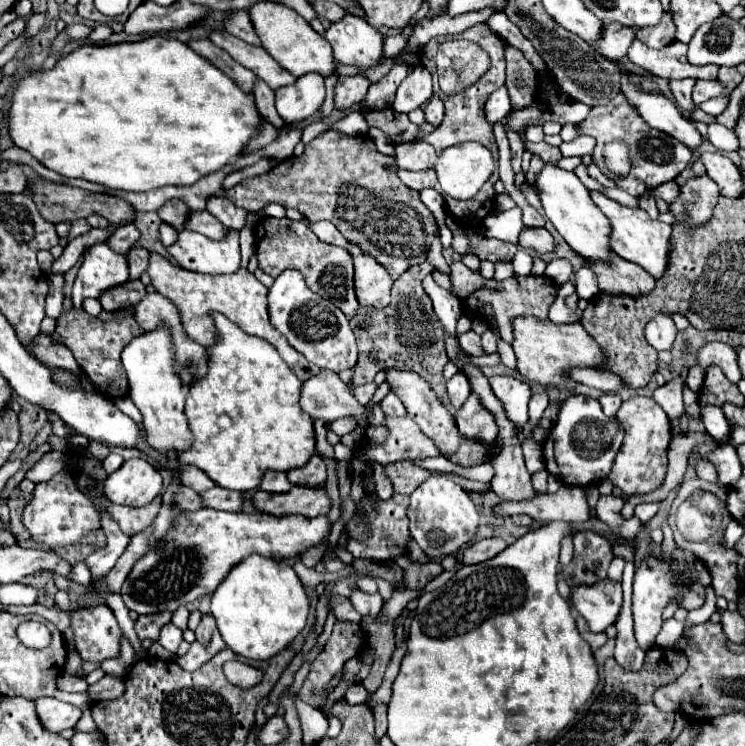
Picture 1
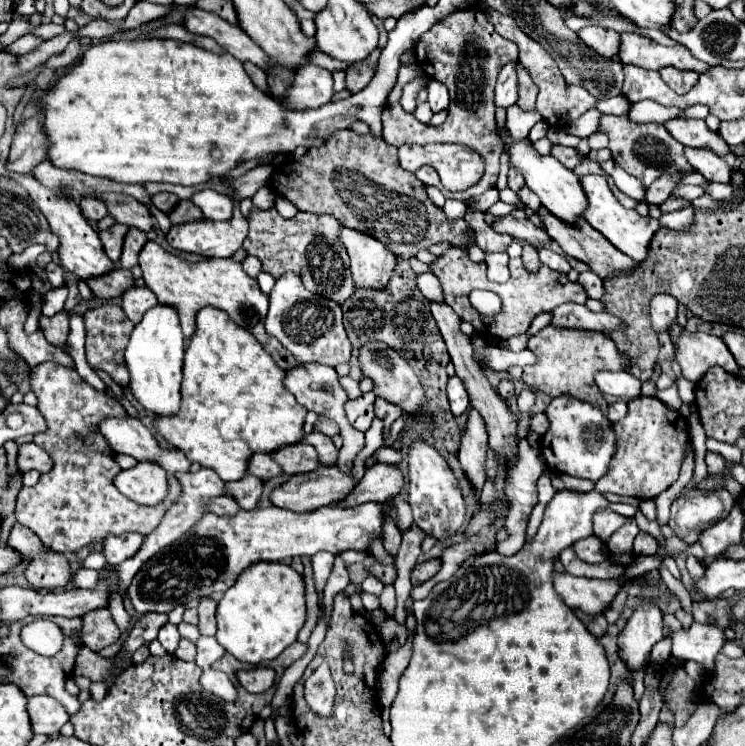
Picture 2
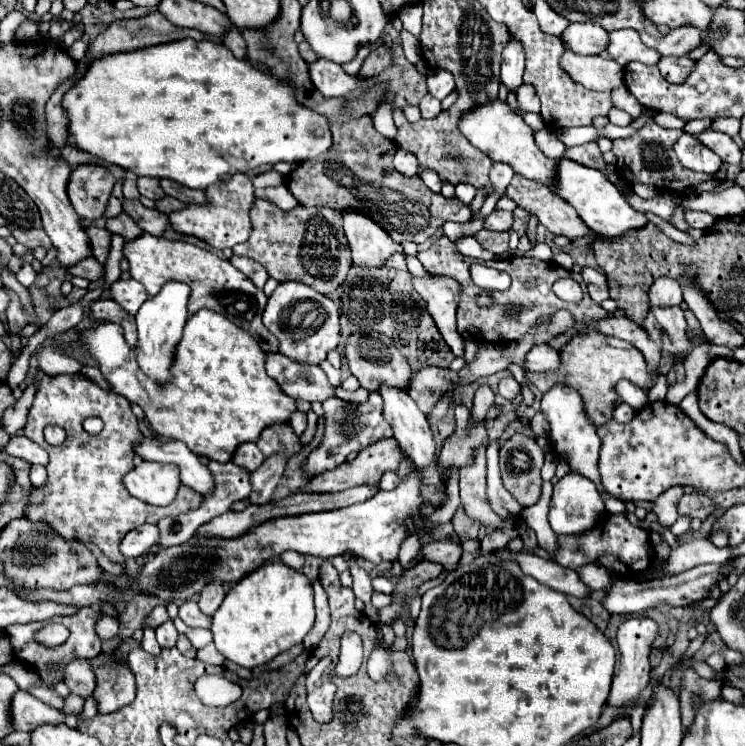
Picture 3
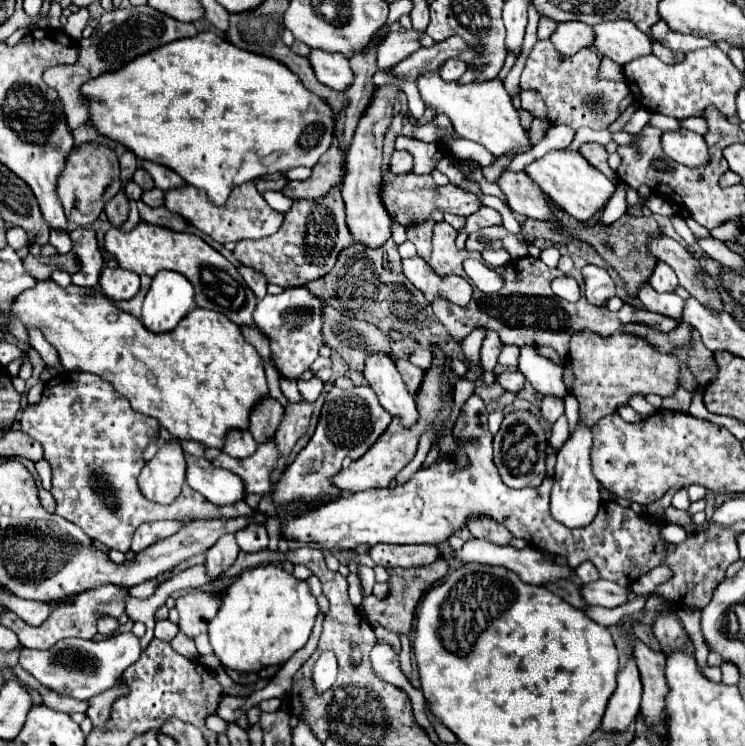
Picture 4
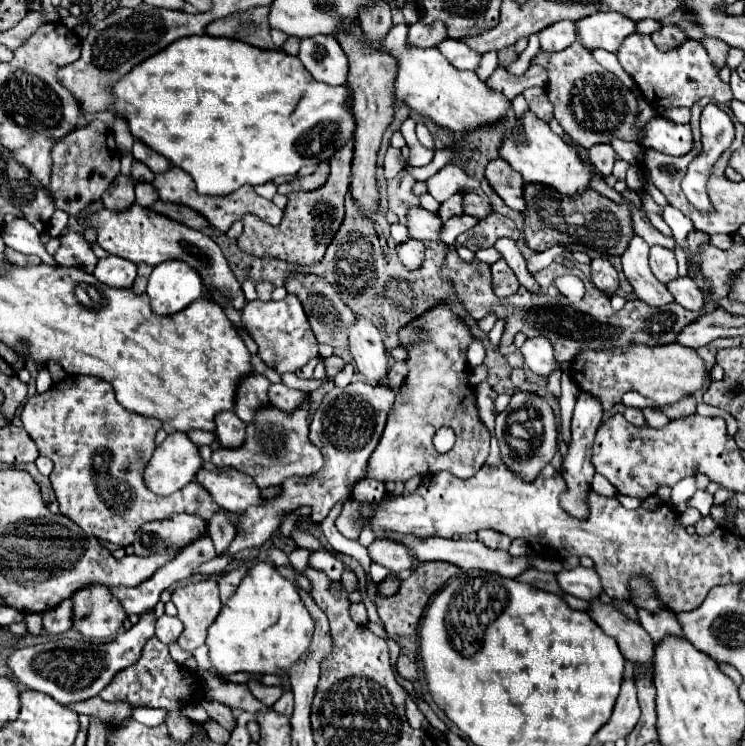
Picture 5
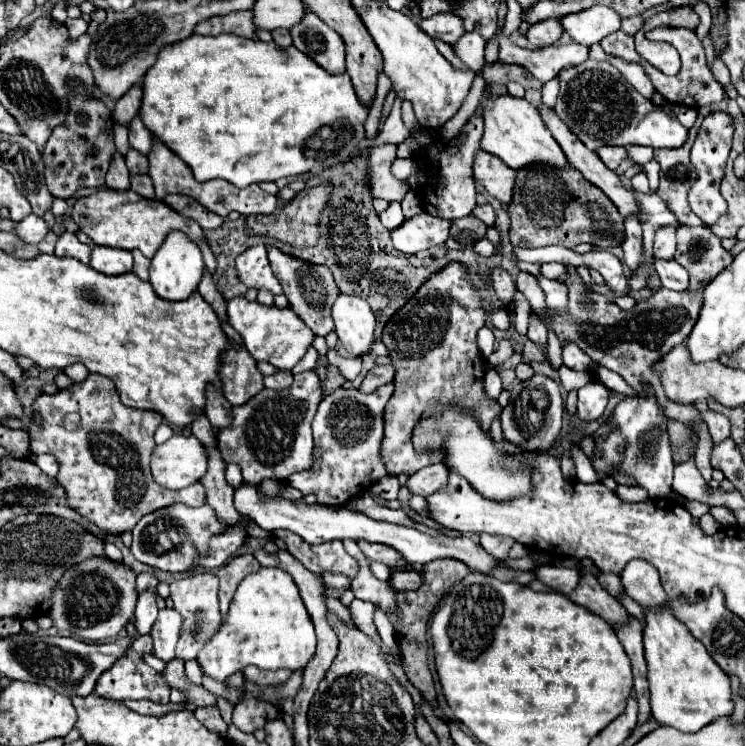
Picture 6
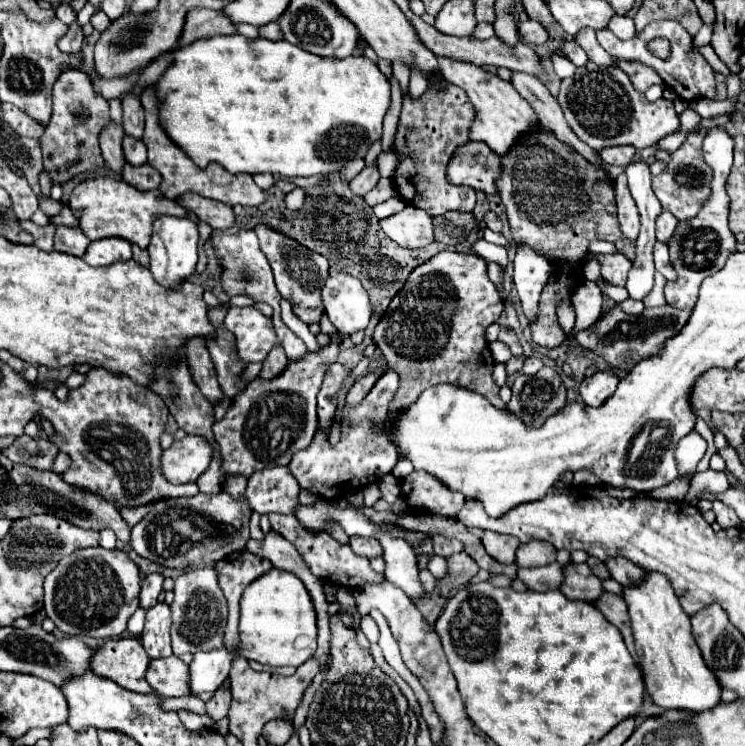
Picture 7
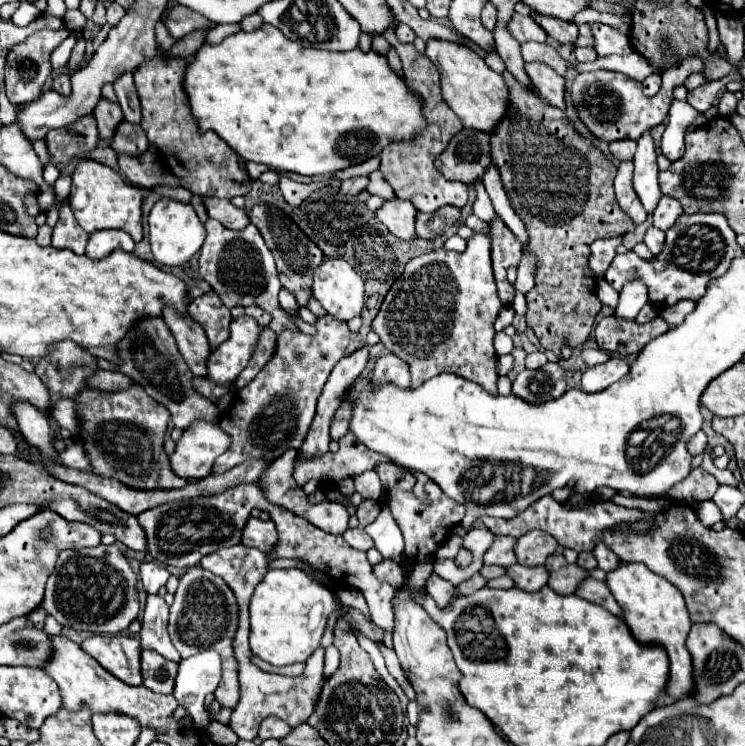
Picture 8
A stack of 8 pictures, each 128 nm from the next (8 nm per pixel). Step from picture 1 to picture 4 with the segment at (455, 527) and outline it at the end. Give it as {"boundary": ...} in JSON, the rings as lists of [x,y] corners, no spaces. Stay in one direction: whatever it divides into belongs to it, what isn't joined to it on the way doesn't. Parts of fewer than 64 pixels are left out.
{"boundary":[[[372,354],[364,360],[362,370],[368,386],[376,392],[380,404],[392,414],[400,416],[404,426],[412,426],[418,420],[416,404],[412,394],[406,390],[400,372],[394,366],[394,360],[388,354]]]}

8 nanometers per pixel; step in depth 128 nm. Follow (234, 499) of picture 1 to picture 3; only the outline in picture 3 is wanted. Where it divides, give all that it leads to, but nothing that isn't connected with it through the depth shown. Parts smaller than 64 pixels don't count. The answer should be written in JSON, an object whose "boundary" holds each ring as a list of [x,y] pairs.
{"boundary":[[[284,452],[272,454],[272,456],[266,456],[260,470],[252,472],[252,494],[250,494],[252,504],[270,502],[282,474],[284,474],[286,462],[288,462],[288,456]]]}

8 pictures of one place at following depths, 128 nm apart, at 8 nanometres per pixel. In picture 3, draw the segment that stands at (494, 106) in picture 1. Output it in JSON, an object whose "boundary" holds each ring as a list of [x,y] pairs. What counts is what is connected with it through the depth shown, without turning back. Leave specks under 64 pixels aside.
{"boundary":[[[510,34],[510,42],[502,52],[502,76],[500,80],[508,86],[508,90],[516,90],[522,84],[524,74],[524,46],[516,42]]]}

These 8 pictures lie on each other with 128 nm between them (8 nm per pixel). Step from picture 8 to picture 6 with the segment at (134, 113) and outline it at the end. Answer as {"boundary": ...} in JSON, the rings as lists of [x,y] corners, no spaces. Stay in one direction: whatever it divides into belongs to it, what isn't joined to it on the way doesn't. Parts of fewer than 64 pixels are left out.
{"boundary":[[[134,116],[134,120],[128,124],[130,130],[130,146],[136,148],[142,154],[150,152],[150,144],[152,144],[152,134],[150,130],[144,126],[140,116]]]}

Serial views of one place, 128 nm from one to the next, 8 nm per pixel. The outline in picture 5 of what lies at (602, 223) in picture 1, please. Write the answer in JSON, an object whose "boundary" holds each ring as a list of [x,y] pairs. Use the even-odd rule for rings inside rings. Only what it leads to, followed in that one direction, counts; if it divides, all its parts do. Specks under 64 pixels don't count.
{"boundary":[[[394,24],[382,40],[382,48],[398,62],[398,74],[394,78],[394,96],[420,114],[422,118],[444,126],[452,132],[474,130],[476,126],[496,122],[508,110],[506,96],[490,92],[486,84],[472,70],[456,70],[438,48],[418,48],[408,42],[408,26]],[[532,34],[532,36],[530,36],[530,42],[528,42],[521,56],[513,64],[506,66],[506,69],[514,75],[524,74],[529,68],[532,58],[534,58],[534,54],[536,54],[538,50],[540,50],[538,38],[536,38],[536,34]]]}

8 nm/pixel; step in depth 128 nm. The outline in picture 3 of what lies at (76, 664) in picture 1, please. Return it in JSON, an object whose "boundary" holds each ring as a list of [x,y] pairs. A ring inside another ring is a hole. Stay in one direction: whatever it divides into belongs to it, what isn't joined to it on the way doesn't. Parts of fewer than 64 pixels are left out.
{"boundary":[[[160,604],[160,606],[156,606],[156,608],[150,612],[150,616],[144,620],[144,624],[150,626],[150,628],[156,628],[156,626],[164,624],[166,620],[170,620],[170,616],[168,616],[168,612],[166,612],[166,606]],[[100,654],[92,658],[96,672],[96,708],[98,714],[108,714],[130,704],[136,694],[134,676],[128,670],[126,662],[118,664],[110,654]]]}

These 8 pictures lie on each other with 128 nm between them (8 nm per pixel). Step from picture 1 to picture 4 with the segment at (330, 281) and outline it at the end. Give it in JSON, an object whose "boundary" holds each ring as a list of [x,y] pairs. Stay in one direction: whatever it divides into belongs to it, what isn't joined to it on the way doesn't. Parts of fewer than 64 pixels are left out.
{"boundary":[[[340,184],[330,190],[328,196],[318,200],[294,200],[292,208],[284,214],[284,222],[274,236],[260,240],[242,240],[234,248],[234,256],[258,272],[262,272],[268,284],[282,288],[302,286],[308,280],[326,276],[338,258],[338,252],[352,244],[352,234],[344,222],[344,202],[340,198]]]}

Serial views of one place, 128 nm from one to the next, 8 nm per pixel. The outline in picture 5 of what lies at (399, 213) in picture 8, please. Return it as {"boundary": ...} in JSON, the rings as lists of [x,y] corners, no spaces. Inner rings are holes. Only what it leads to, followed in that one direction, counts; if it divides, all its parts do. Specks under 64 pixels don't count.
{"boundary":[[[460,214],[460,216],[452,216],[450,220],[446,220],[440,228],[440,240],[446,242],[446,244],[454,244],[456,236],[466,232],[468,228],[472,228],[478,220],[468,216],[468,214]],[[410,238],[408,242],[398,244],[396,250],[398,250],[398,256],[400,256],[402,264],[404,264],[406,268],[414,270],[414,268],[418,268],[420,262],[422,262],[422,256],[424,256],[424,242]]]}

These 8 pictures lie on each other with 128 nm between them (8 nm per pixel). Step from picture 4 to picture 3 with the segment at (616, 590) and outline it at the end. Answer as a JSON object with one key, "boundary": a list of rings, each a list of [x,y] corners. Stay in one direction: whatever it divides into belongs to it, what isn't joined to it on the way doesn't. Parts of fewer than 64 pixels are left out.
{"boundary":[[[702,564],[696,568],[690,568],[678,576],[660,578],[660,580],[648,580],[648,582],[636,582],[636,580],[616,580],[612,586],[606,588],[604,594],[604,608],[610,614],[642,614],[658,604],[672,604],[672,606],[688,606],[696,600],[706,598],[710,586],[722,580],[722,572],[718,564]]]}

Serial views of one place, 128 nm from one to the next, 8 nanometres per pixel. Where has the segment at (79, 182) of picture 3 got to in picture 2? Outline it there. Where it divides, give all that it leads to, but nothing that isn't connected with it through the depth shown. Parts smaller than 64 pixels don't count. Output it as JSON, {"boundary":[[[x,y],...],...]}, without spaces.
{"boundary":[[[88,194],[88,196],[84,196],[84,198],[80,200],[80,210],[82,210],[82,214],[84,214],[86,218],[96,220],[96,222],[106,216],[104,204],[100,202],[100,198],[96,198],[96,196],[92,196],[92,194]]]}

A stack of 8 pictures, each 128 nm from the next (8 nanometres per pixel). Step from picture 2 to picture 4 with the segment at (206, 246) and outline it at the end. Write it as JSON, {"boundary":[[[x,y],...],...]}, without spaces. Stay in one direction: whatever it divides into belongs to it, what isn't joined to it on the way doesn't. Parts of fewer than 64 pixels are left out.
{"boundary":[[[244,182],[244,186],[236,186],[224,206],[214,206],[212,202],[206,200],[204,192],[196,190],[194,186],[184,184],[184,186],[180,186],[180,190],[166,190],[164,206],[170,212],[176,212],[182,218],[186,218],[192,226],[206,232],[220,244],[228,244],[234,240],[238,242],[238,240],[246,240],[246,238],[272,236],[284,222],[284,214],[280,214],[268,206],[268,202],[262,198],[262,194],[258,194],[254,182]]]}

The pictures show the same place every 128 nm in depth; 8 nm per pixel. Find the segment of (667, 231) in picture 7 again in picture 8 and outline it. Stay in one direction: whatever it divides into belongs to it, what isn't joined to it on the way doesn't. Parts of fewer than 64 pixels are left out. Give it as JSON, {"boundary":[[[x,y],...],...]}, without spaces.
{"boundary":[[[662,196],[660,202],[658,202],[658,206],[656,206],[656,210],[652,212],[652,224],[656,228],[660,228],[660,230],[668,230],[682,212],[684,210],[682,210],[680,202],[676,202],[674,198]]]}

